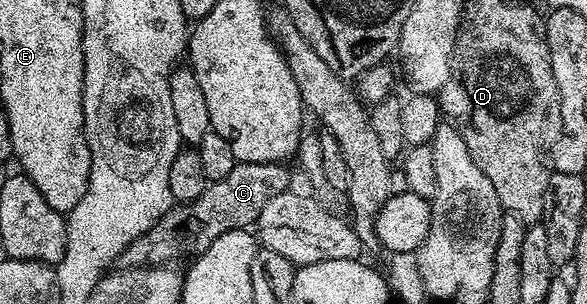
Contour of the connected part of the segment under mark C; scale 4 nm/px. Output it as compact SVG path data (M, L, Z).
M238 162L223 180L210 182L207 189L194 202L174 205L155 223L150 232L185 232L185 251L196 256L203 253L223 232L243 230L252 227L261 211L275 196L288 191L288 165L280 162Z

